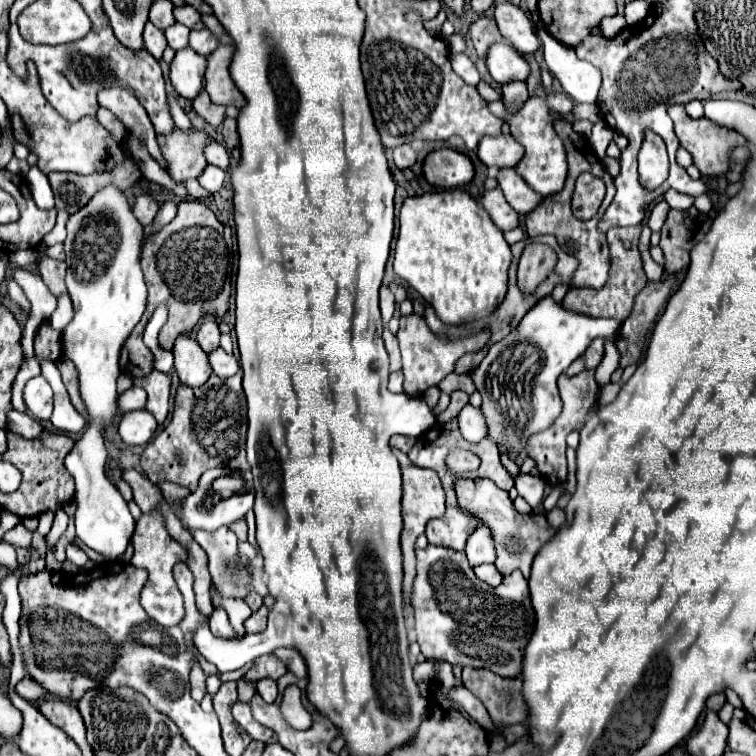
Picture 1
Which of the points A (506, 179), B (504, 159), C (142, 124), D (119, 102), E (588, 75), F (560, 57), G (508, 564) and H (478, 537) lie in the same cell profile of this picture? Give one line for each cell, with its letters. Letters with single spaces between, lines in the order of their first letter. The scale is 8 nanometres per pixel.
A
B
C D
E F
G
H

